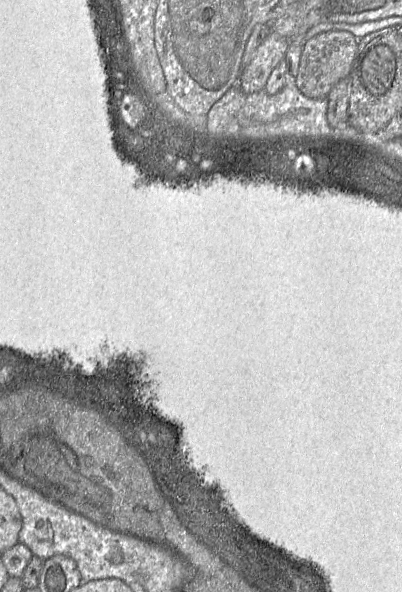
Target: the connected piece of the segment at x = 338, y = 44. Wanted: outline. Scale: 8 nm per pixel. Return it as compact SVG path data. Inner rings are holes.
M328 31L315 35L303 46L296 77L298 89L307 97L327 98L340 80L349 77L358 49L357 39L348 31Z

